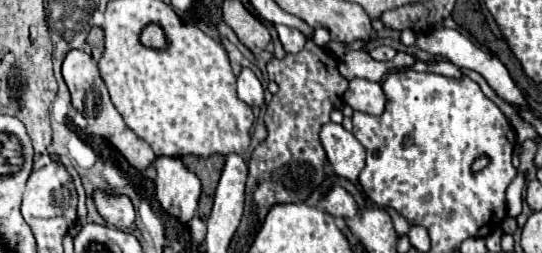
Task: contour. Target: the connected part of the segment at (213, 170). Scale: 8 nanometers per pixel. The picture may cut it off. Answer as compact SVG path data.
M211 155L207 159L185 157L185 165L199 177L199 181L203 185L203 193L201 193L201 201L199 201L199 217L207 219L211 213L217 181L219 181L219 175L225 165L225 157L223 155Z

